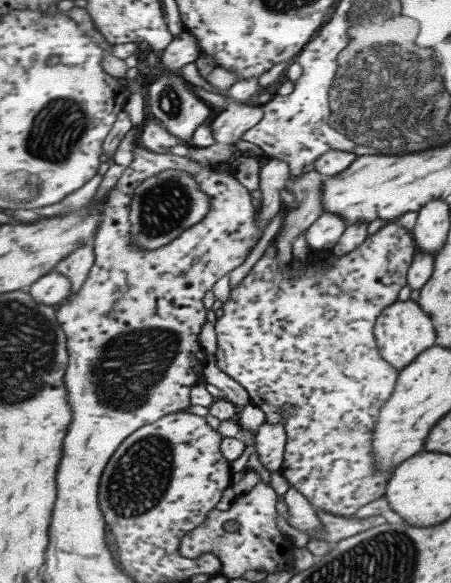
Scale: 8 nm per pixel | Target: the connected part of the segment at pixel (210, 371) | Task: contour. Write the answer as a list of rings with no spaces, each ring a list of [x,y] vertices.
[[[207,355],[201,376],[205,377],[205,383],[212,384],[220,391],[220,398],[230,402],[236,408],[240,409],[249,404],[250,400],[244,388],[217,368],[215,355]]]

